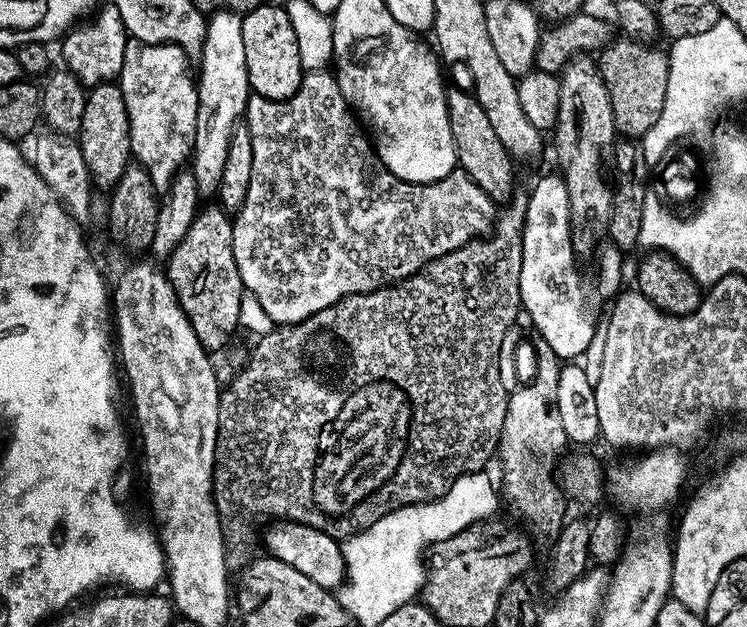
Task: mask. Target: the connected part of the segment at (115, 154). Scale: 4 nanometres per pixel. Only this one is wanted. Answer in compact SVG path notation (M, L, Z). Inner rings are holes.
M119 83L99 84L88 92L86 110L82 113L82 126L78 133L78 143L82 150L82 158L86 158L86 166L90 170L93 181L99 187L101 184L105 190L115 188L133 159L126 102L122 98Z

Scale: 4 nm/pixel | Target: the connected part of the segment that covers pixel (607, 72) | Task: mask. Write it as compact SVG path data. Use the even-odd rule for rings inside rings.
M616 38L598 56L600 73L614 110L616 131L624 138L644 137L650 126L658 122L658 114L662 114L662 106L666 102L668 53L663 47L652 47L656 46L631 38Z

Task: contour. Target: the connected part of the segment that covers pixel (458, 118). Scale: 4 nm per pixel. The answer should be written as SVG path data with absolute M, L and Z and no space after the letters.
M449 87L447 93L450 134L454 138L459 171L466 173L493 202L511 200L517 187L516 172L512 169L512 164L514 165L512 153L506 146L502 146L498 134L494 134L494 126L490 126L486 110L482 110L482 106L471 91L463 92L460 88Z

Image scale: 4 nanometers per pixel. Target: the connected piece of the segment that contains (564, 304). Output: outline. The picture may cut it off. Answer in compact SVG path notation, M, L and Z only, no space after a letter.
M544 176L528 192L528 209L522 238L522 274L520 302L536 327L536 336L554 350L562 362L583 357L598 336L596 312L584 285L584 276L576 265L578 253L572 245L570 198L564 177Z

